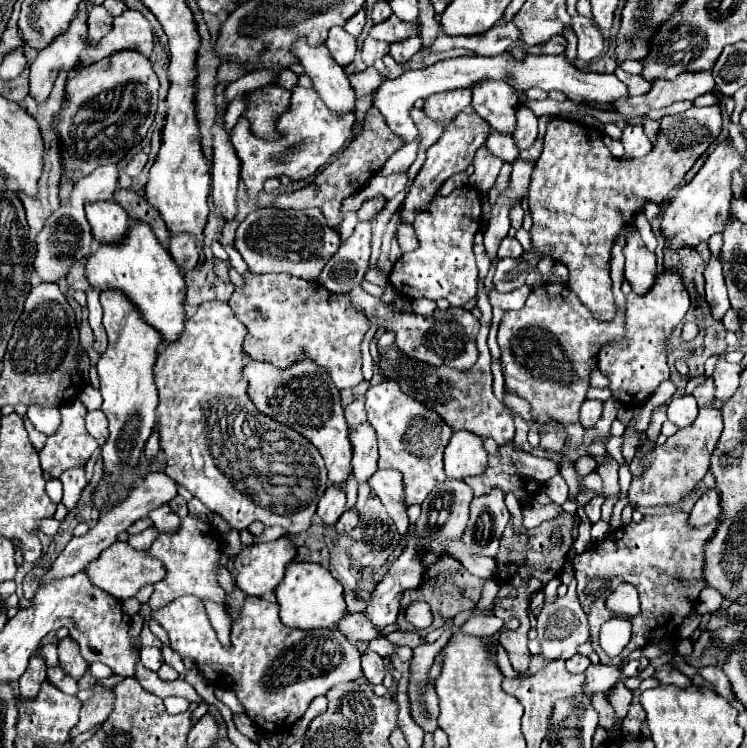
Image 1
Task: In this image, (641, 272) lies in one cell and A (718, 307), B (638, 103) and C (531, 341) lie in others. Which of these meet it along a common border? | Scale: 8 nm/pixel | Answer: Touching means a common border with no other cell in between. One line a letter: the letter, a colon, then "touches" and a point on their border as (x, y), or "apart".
A: apart
B: apart
C: touches (624, 256)

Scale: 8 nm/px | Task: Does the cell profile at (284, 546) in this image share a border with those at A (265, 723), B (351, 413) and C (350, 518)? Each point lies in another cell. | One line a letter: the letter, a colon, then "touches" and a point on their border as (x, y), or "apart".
A: touches (254, 596)
B: apart
C: apart

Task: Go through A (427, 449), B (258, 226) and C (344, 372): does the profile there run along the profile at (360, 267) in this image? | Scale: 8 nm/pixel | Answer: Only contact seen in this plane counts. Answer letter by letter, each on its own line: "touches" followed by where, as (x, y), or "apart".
A: apart
B: touches (327, 262)
C: touches (331, 290)

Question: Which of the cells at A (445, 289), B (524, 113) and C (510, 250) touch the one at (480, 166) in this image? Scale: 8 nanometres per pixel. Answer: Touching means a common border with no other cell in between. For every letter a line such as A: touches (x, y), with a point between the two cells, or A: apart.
A: touches (476, 189)
B: apart
C: apart

